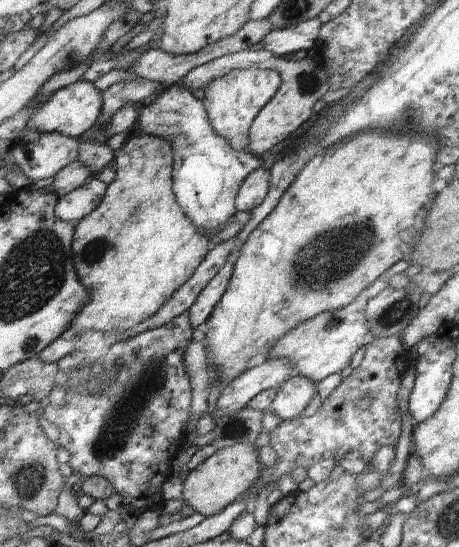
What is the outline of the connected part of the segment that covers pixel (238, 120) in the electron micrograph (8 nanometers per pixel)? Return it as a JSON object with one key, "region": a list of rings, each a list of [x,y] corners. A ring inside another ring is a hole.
{"region":[[[254,67],[248,70],[234,70],[228,76],[208,82],[202,92],[214,126],[215,132],[224,136],[226,141],[238,151],[248,151],[251,144],[251,128],[256,118],[265,107],[276,97],[283,84],[280,72],[265,67]]]}

